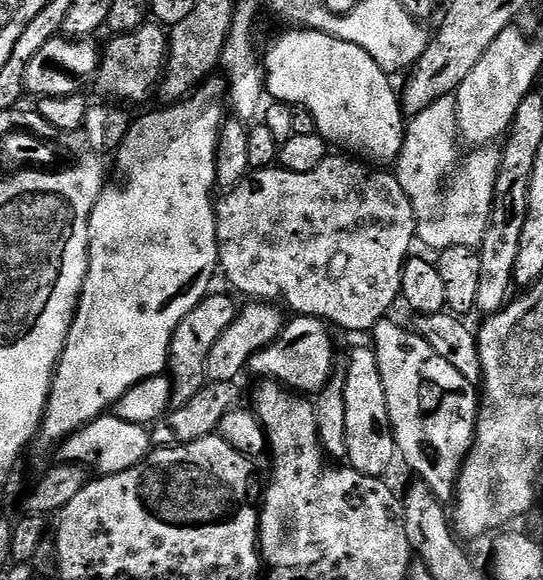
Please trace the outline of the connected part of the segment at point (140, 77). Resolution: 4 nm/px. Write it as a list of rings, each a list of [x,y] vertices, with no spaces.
[[[145,23],[134,33],[127,35],[116,35],[111,38],[113,41],[108,45],[108,57],[102,61],[102,77],[104,73],[104,89],[112,97],[117,97],[117,102],[128,103],[124,101],[133,101],[140,105],[155,89],[161,84],[162,78],[166,73],[166,62],[170,56],[170,37],[159,24]]]

